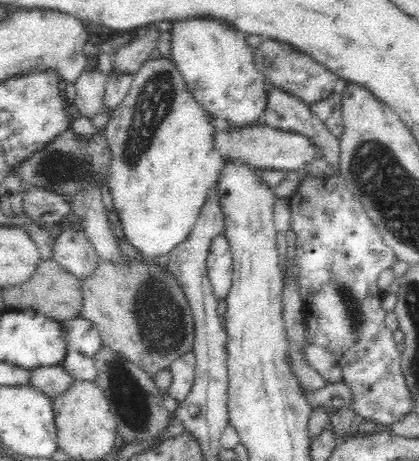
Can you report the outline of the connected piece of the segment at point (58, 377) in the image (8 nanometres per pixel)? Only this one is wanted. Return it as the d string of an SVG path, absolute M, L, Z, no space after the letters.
M61 365L30 369L30 386L39 389L47 397L56 399L66 389L72 387L74 379Z

